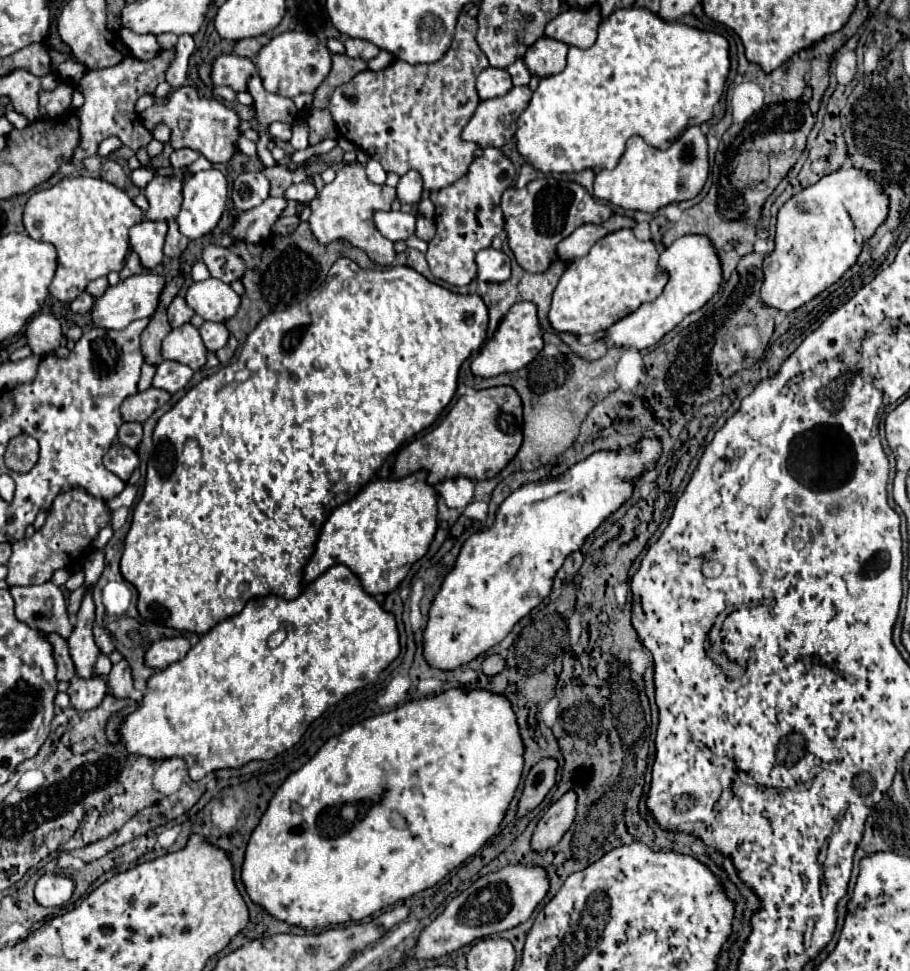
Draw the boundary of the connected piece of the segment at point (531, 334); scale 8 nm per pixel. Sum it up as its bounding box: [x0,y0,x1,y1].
[471,301,543,377]

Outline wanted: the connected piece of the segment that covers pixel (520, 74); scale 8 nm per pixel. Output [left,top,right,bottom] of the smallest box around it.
[507,59,531,85]

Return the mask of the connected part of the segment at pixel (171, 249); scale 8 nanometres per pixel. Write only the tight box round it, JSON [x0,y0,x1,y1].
[165,219,189,259]

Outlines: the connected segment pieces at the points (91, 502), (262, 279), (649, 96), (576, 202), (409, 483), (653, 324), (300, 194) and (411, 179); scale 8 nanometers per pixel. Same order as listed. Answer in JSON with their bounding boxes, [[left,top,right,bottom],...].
[[7,489,111,585],[225,223,345,343],[517,7,729,173],[501,177,613,273],[303,471,437,595],[603,235,723,349],[285,181,317,201],[397,171,423,205]]

